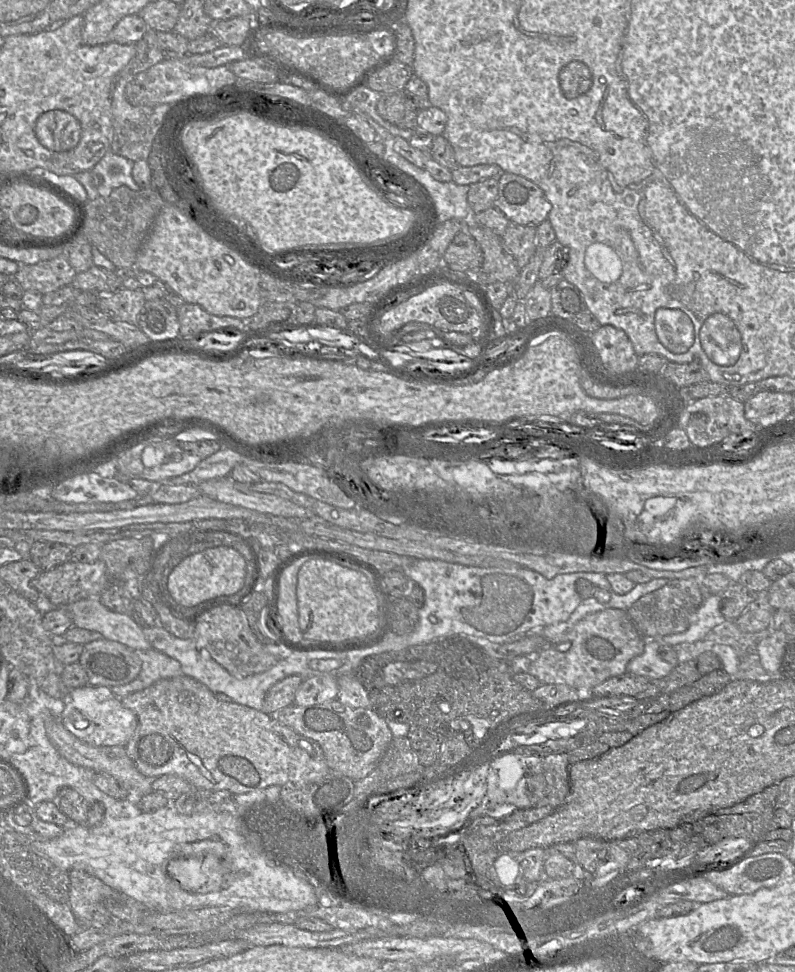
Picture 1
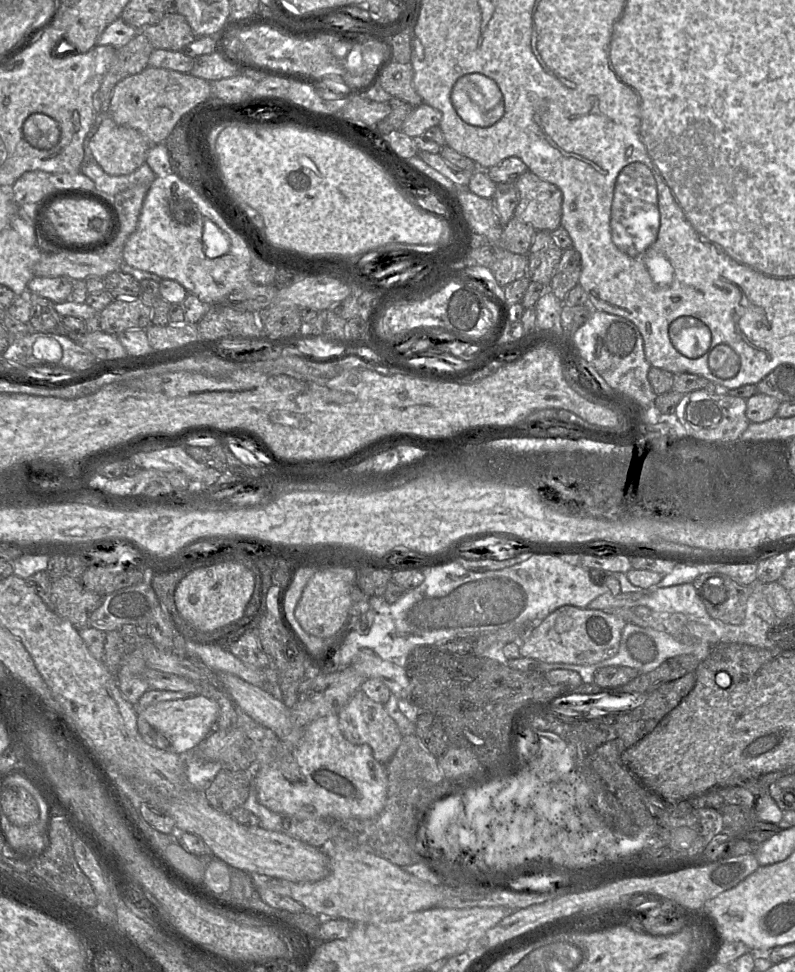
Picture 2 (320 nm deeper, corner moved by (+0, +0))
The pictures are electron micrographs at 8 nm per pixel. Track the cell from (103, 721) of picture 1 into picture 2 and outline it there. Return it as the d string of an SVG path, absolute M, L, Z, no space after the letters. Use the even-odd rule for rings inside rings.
M202 695L156 703L137 712L137 728L148 744L176 754L195 749L216 727L219 706Z

